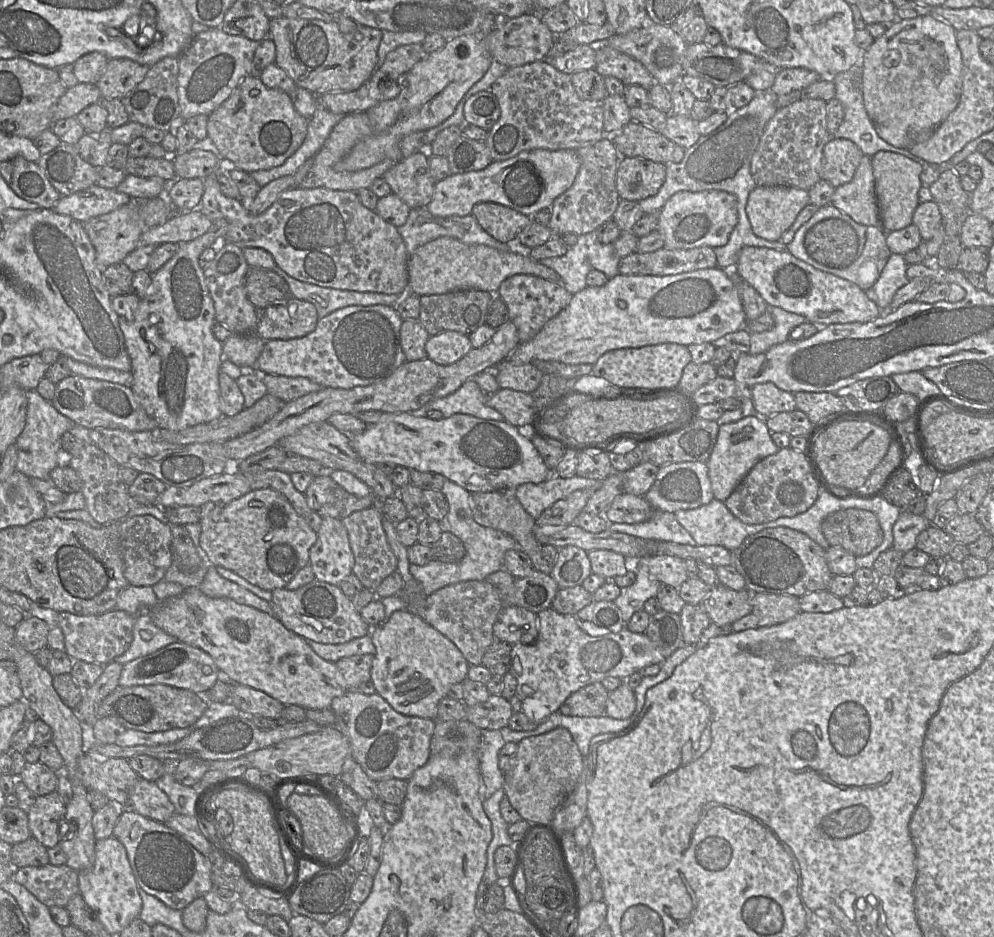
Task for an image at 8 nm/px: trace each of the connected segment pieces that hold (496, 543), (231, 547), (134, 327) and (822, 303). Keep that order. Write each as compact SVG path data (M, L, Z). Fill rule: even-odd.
M446 480L441 489L446 497L449 512L441 524L443 531L449 531L463 542L466 554L459 562L441 562L432 559L427 565L419 566L410 563L410 572L420 583L426 596L435 591L458 582L469 580L485 580L487 576L503 569L503 559L507 551L517 548L517 542L510 535L489 527L478 524L473 518L469 505L471 493L456 483ZM459 510L464 510L466 518L458 515Z
M256 489L251 490L245 495L241 496L238 499L232 500L227 503L216 503L216 502L207 502L201 507L201 519L199 524L201 526L201 533L199 539L199 550L207 560L207 562L215 567L226 568L235 574L242 577L244 580L253 584L263 590L273 591L275 589L285 588L289 581L305 567L310 560L310 549L315 544L317 540L317 533L309 526L309 524L297 514L287 498L280 492L274 489Z
M225 219L213 222L210 229L195 240L180 243L175 255L152 274L149 290L135 312L132 322L119 317L118 323L124 336L126 351L131 361L130 388L135 399L152 417L159 428L181 431L188 427L221 418L219 374L224 359L222 343L213 334L216 323L213 300L206 286L204 272L198 259L209 247L217 247L229 229Z
M744 246L733 270L755 288L769 305L800 314L814 324L865 323L883 312L857 284L818 270L787 250Z

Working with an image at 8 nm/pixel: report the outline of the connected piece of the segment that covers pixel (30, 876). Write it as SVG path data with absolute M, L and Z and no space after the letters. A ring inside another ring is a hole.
M67 864L14 869L12 879L47 907L65 907L79 893L78 872Z

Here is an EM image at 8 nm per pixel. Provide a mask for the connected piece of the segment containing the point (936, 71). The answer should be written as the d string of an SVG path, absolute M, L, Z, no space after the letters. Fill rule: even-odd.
M931 14L907 20L896 20L888 25L886 32L875 39L862 56L862 96L865 110L874 128L883 140L897 148L909 150L912 146L928 139L935 129L956 109L962 92L962 56L956 42L956 30L948 23Z

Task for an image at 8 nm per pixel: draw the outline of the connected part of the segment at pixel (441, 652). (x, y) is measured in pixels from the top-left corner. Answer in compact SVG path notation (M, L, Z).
M408 610L395 611L385 623L372 626L370 636L376 648L371 668L376 693L403 715L436 720L440 700L447 697L451 686L467 678L470 665L462 652Z

